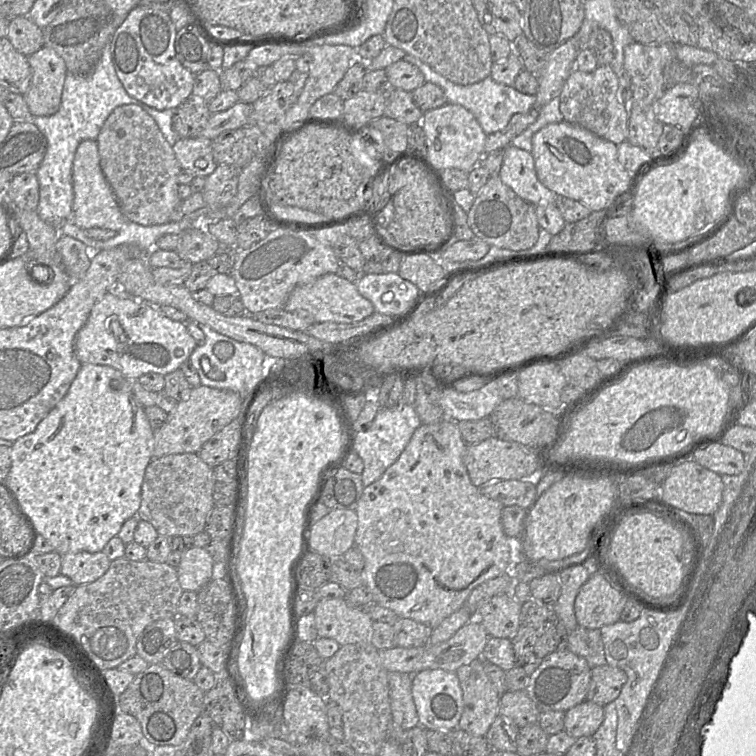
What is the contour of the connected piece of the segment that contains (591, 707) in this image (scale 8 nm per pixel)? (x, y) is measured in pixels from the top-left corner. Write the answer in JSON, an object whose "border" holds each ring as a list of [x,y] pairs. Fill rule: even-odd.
{"border":[[[585,700],[565,711],[564,731],[577,739],[592,736],[604,719],[604,706]]]}

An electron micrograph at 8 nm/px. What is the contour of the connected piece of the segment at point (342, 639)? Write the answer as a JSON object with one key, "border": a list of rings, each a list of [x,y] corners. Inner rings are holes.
{"border":[[[344,598],[319,599],[313,613],[318,637],[335,640],[341,646],[371,643],[373,620],[368,612],[350,607]]]}

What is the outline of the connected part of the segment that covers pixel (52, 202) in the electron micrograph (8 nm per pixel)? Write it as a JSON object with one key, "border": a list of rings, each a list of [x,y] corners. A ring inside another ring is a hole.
{"border":[[[111,43],[104,47],[98,63],[87,75],[75,75],[67,71],[60,107],[55,114],[32,117],[32,123],[39,128],[47,140],[44,159],[35,172],[40,193],[36,212],[42,220],[59,228],[60,224],[71,217],[74,199],[72,165],[76,149],[84,140],[96,140],[110,113],[124,104],[135,104],[146,111],[155,120],[171,146],[181,139],[172,127],[176,108],[156,110],[126,92],[113,65]]]}

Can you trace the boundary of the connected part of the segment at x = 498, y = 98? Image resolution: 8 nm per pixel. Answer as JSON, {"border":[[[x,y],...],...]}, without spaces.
{"border":[[[406,54],[403,59],[417,66],[427,82],[439,85],[445,92],[447,103],[460,104],[472,112],[487,135],[504,129],[514,114],[528,112],[536,101],[536,96],[523,94],[513,86],[496,82],[490,75],[476,83],[461,85],[448,80],[413,55]]]}

